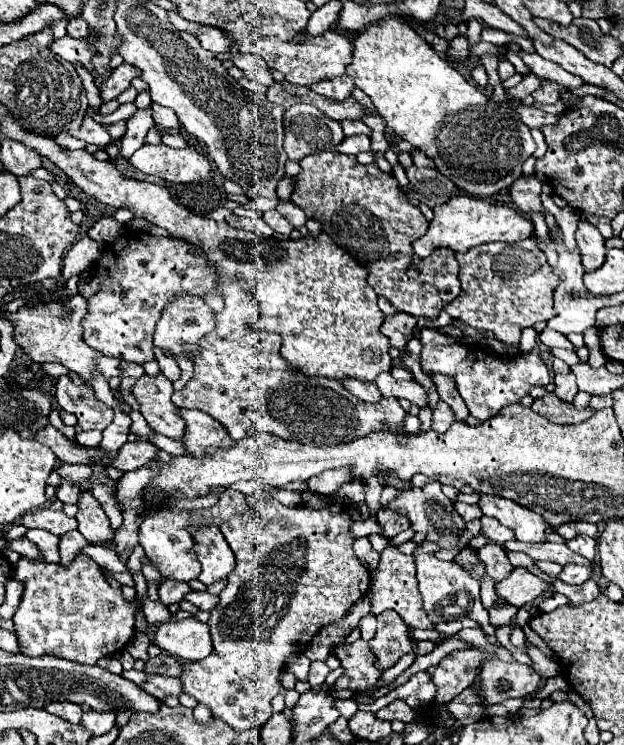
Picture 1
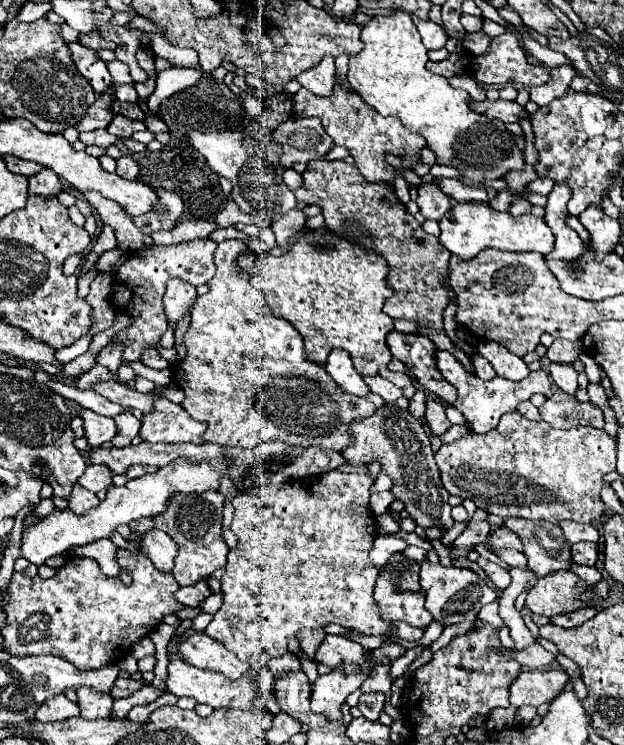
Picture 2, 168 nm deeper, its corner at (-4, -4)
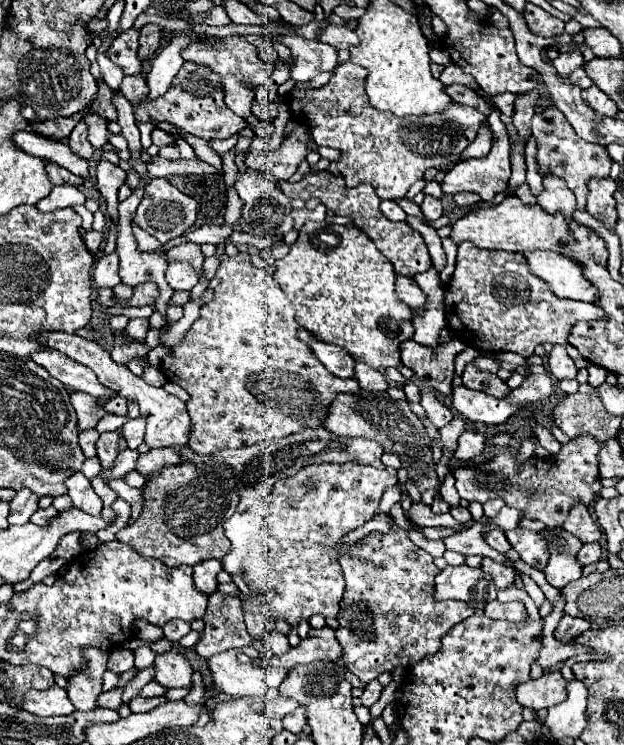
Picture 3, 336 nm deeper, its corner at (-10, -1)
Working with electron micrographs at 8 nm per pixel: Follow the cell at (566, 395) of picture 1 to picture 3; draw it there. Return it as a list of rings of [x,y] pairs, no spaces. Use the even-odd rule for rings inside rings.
[[[554,346],[554,350],[548,354],[548,366],[550,366],[550,374],[558,380],[566,380],[566,378],[576,378],[576,366],[574,360],[568,356],[564,346]]]

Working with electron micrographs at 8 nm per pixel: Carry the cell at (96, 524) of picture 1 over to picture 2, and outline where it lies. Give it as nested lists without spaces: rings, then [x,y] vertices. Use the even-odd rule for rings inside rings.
[[[74,483],[72,493],[70,493],[70,497],[68,497],[68,505],[70,505],[70,509],[72,509],[74,513],[84,513],[84,511],[96,507],[98,503],[100,503],[100,501],[98,501],[98,497],[96,497],[92,491],[88,491],[88,489],[84,489],[82,485]]]

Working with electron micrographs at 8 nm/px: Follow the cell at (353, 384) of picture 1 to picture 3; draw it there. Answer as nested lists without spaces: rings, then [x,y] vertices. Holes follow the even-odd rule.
[[[298,328],[298,338],[304,340],[306,344],[310,344],[310,348],[314,350],[314,354],[318,356],[318,360],[334,374],[340,378],[352,378],[354,372],[354,360],[350,358],[350,354],[338,346],[332,344],[324,344],[318,338],[314,338],[308,330]]]

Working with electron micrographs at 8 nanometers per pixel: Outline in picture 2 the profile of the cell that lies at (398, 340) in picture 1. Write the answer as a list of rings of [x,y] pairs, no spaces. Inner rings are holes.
[[[392,331],[388,335],[388,347],[392,357],[400,359],[408,373],[438,399],[444,403],[452,403],[452,399],[456,399],[456,387],[444,381],[444,377],[436,371],[436,347],[428,337]]]

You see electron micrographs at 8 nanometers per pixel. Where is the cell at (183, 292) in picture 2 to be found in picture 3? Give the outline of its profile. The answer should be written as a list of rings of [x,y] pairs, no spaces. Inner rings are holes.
[[[174,262],[166,270],[166,280],[174,290],[192,290],[198,284],[198,274],[186,262]]]

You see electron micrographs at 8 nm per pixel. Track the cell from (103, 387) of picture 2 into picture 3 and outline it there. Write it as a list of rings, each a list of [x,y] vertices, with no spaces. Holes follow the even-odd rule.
[[[58,350],[34,352],[34,356],[30,356],[30,358],[36,364],[42,364],[50,372],[50,376],[58,378],[70,390],[80,390],[90,396],[118,396],[118,392],[112,388],[106,388],[94,376],[94,372],[90,372],[90,368],[82,366],[80,362],[72,360],[70,356],[66,356]]]

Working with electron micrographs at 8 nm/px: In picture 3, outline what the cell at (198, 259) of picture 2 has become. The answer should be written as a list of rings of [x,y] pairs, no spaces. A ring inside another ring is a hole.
[[[184,242],[184,244],[178,244],[170,250],[166,250],[164,254],[166,262],[188,262],[192,264],[192,268],[202,276],[202,262],[204,262],[204,254],[200,250],[200,244],[194,244],[194,242]]]

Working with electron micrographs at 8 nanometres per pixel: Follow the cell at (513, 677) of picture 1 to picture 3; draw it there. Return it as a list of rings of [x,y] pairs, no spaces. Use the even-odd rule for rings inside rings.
[[[548,670],[536,680],[528,680],[516,688],[522,706],[540,710],[560,704],[566,698],[566,680],[560,670]]]

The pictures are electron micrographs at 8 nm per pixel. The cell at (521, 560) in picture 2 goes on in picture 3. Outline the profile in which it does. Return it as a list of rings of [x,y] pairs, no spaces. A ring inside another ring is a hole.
[[[492,528],[492,530],[486,534],[486,542],[488,542],[492,548],[496,548],[498,552],[502,552],[502,554],[506,554],[506,552],[510,550],[510,542],[506,540],[506,536],[504,536],[504,532],[502,532],[500,528]]]

